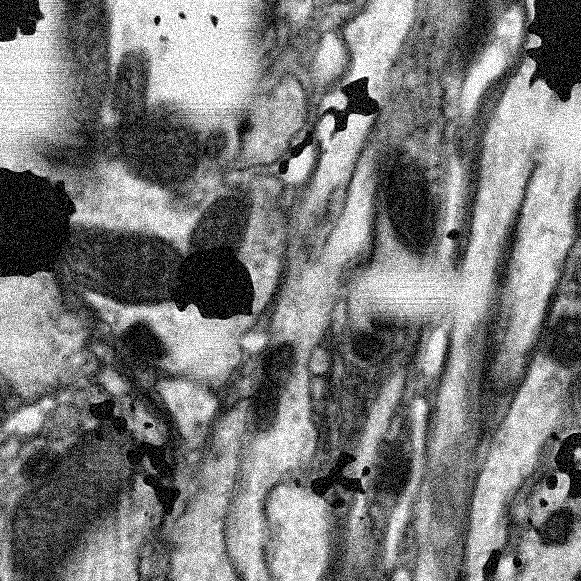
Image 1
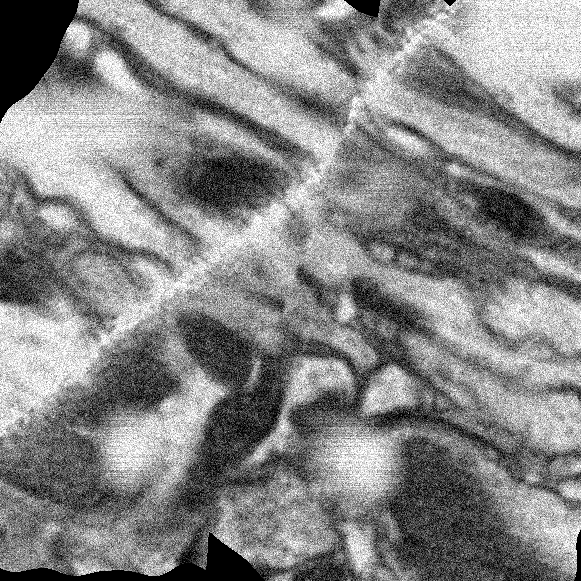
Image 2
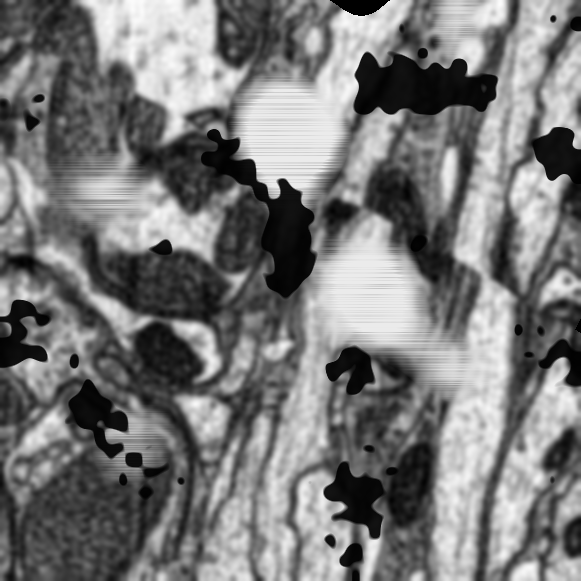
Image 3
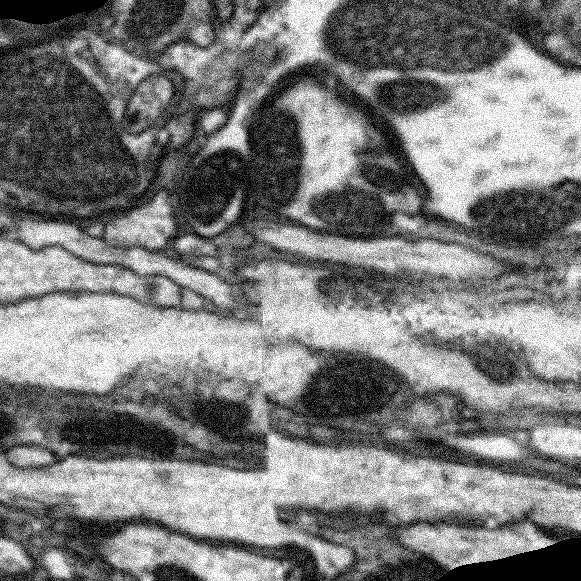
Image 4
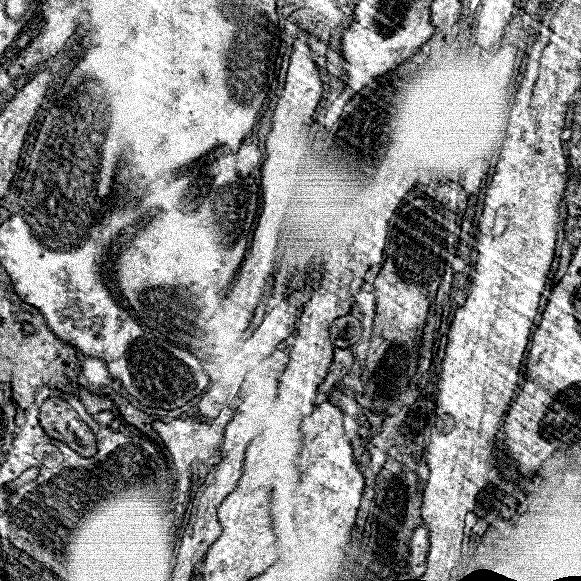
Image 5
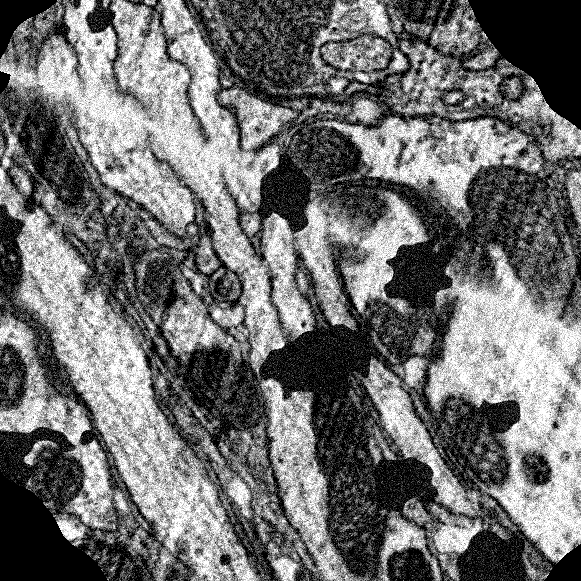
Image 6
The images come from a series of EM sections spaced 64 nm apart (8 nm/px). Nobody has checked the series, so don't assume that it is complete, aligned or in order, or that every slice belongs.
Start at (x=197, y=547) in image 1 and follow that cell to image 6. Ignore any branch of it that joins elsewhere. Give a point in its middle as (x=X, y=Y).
(x=141, y=66)

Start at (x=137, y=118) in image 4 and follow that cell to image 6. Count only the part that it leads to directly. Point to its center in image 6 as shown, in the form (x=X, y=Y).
(x=366, y=52)

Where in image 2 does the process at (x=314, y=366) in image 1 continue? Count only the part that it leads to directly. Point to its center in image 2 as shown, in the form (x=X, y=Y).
(x=382, y=250)

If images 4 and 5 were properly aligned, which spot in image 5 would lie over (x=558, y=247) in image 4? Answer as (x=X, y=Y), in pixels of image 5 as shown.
(x=284, y=13)

